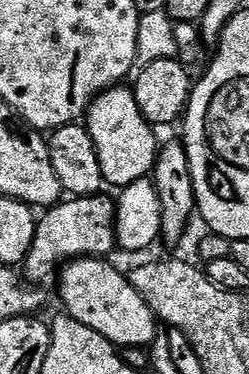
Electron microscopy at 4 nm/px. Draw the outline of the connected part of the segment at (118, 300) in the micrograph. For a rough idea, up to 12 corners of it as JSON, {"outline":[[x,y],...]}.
{"outline":[[77,257],[58,270],[66,316],[146,350],[155,313],[130,276]]}

